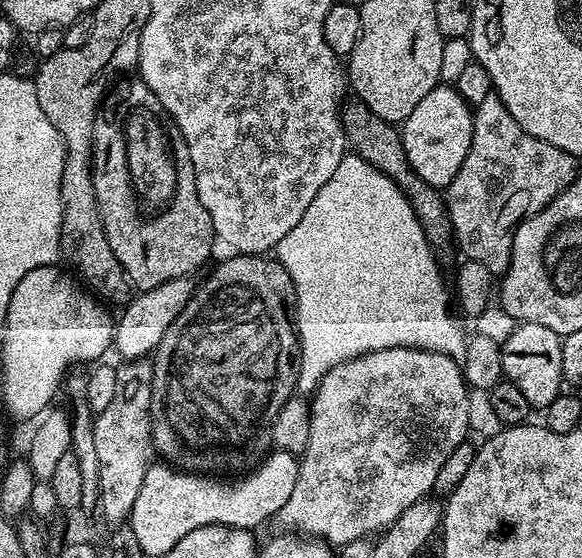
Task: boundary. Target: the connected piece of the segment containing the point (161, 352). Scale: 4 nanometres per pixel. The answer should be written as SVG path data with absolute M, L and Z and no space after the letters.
M240 253L230 254L230 259L225 259L202 283L194 290L191 301L187 301L187 305L183 309L183 313L179 313L179 317L175 317L175 321L171 325L171 329L167 329L167 333L163 337L163 341L157 347L155 354L152 356L151 362L153 365L153 388L151 389L151 433L153 434L153 451L156 452L164 462L170 465L176 465L181 469L200 469L205 473L225 473L228 467L245 467L241 469L249 469L258 461L265 458L271 447L270 427L273 421L273 416L278 415L283 409L283 405L288 399L294 398L297 391L297 365L299 362L299 344L297 341L297 328L294 320L291 318L291 312L295 307L295 296L293 294L293 282L291 281L291 273L287 273L287 269L283 266L276 257L266 257L264 254L259 255L243 255Z

